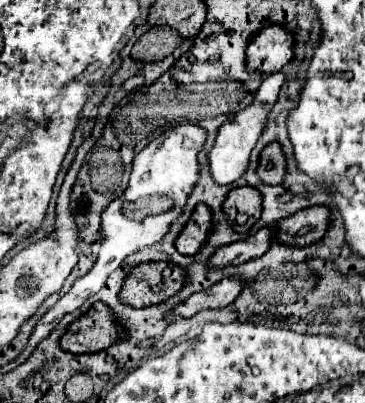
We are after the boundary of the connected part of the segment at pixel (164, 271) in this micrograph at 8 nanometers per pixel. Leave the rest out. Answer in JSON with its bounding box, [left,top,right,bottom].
[120,263,186,307]

